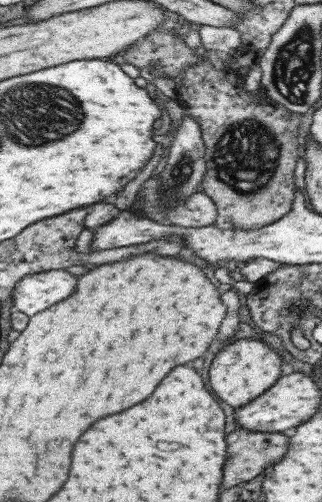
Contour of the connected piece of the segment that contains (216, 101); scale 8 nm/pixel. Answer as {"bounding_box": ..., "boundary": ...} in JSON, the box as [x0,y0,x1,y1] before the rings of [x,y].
{"bounding_box":[176,60,300,230],"boundary":[[[200,60],[185,71],[181,85],[176,88],[181,106],[202,127],[208,166],[202,191],[219,207],[219,219],[215,226],[227,230],[244,227],[254,230],[290,213],[296,193],[294,169],[300,159],[300,114],[272,102],[262,89],[246,91],[244,81],[245,77],[237,70],[216,69],[209,60]]]}

